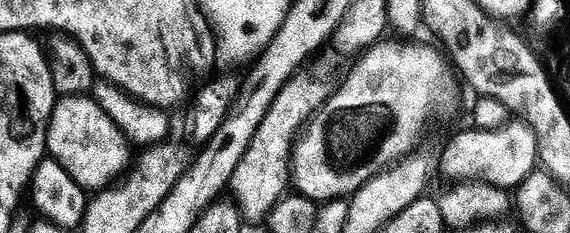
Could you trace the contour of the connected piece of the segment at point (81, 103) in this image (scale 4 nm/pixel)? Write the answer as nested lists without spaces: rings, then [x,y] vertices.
[[[62,97],[54,106],[47,135],[48,157],[59,163],[84,191],[100,192],[118,181],[130,169],[129,148],[129,138],[96,100]]]

